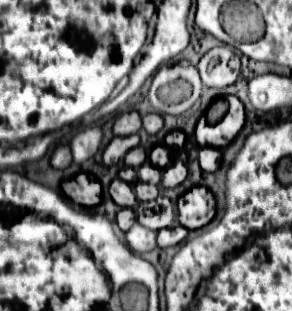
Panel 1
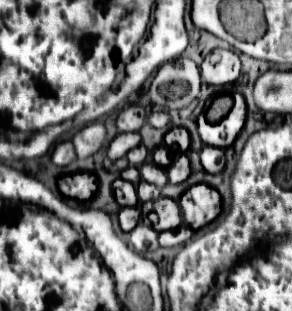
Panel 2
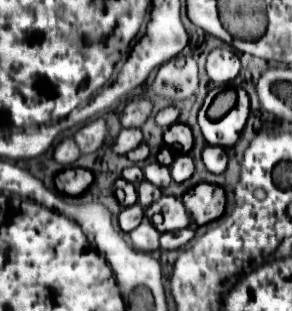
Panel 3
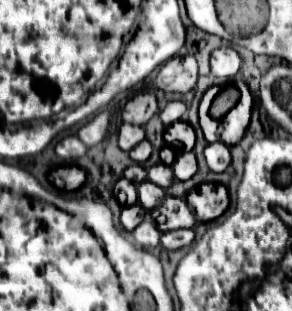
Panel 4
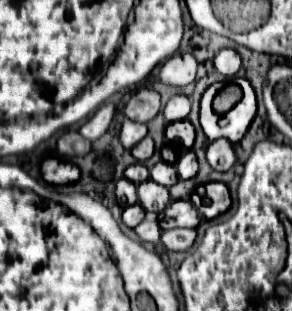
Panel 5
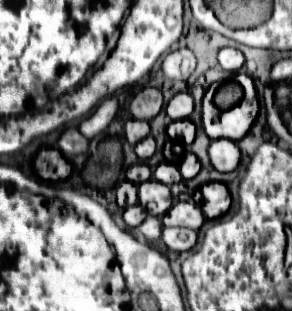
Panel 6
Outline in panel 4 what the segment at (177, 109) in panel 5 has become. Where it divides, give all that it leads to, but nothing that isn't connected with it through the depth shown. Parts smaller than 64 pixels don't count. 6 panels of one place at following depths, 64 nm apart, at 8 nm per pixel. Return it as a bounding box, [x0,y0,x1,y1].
[160,100,186,126]

